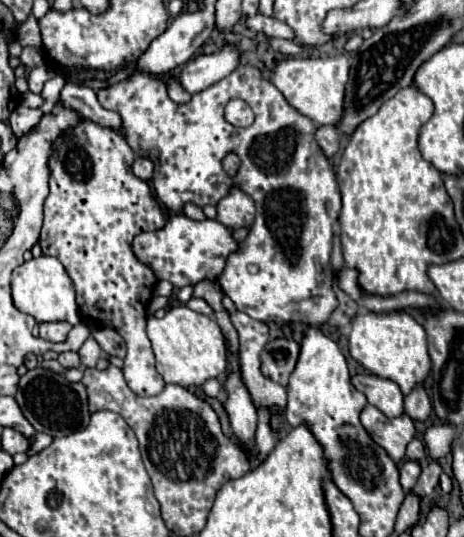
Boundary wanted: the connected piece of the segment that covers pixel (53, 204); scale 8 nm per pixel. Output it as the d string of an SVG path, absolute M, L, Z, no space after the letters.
M81 120L77 128L67 130L63 138L59 138L53 144L53 154L49 160L51 192L45 200L45 222L39 244L45 256L55 256L65 266L69 278L73 280L83 320L89 320L95 326L115 328L123 336L127 344L123 374L129 388L139 396L157 396L165 388L165 382L155 370L155 356L145 332L147 304L153 298L153 288L157 284L157 278L149 266L141 264L135 258L131 242L143 230L151 232L163 228L165 216L157 200L153 198L149 184L131 172L133 158L135 158L133 150L125 142L123 134L117 130L101 128L91 120Z

